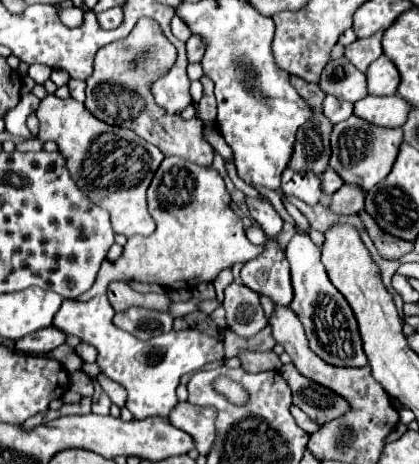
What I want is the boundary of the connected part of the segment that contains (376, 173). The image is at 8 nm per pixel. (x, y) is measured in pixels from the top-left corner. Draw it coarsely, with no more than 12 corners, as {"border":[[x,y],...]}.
{"border":[[351,115],[333,127],[331,167],[369,191],[403,143],[401,127]]}

